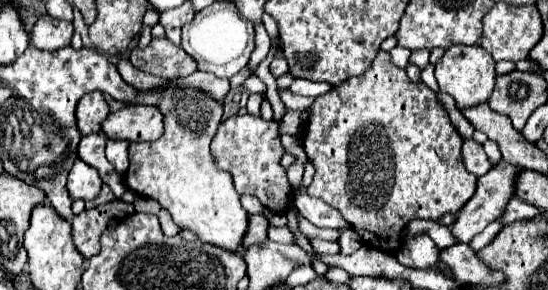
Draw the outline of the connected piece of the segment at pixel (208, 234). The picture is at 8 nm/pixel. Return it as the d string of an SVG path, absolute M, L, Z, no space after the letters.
M128 60L118 62L118 72L122 74L126 84L142 90L142 94L138 96L138 102L134 102L134 104L160 106L162 114L166 114L166 132L162 134L162 138L158 138L154 142L130 144L130 168L124 176L124 182L128 184L128 188L132 192L146 196L146 198L154 198L156 202L160 202L162 208L166 208L172 214L172 220L180 228L194 232L198 236L198 240L212 244L212 246L218 246L218 248L224 248L228 252L236 252L246 236L246 230L248 230L248 212L240 204L240 194L234 188L232 176L218 170L218 166L214 164L212 154L210 154L210 142L212 142L216 128L222 120L222 104L216 100L210 100L210 96L206 96L206 94L198 94L198 90L180 90L178 94L170 94L170 92L158 94L152 88L166 86L168 80L156 78L148 72L142 72L142 70L134 68Z

